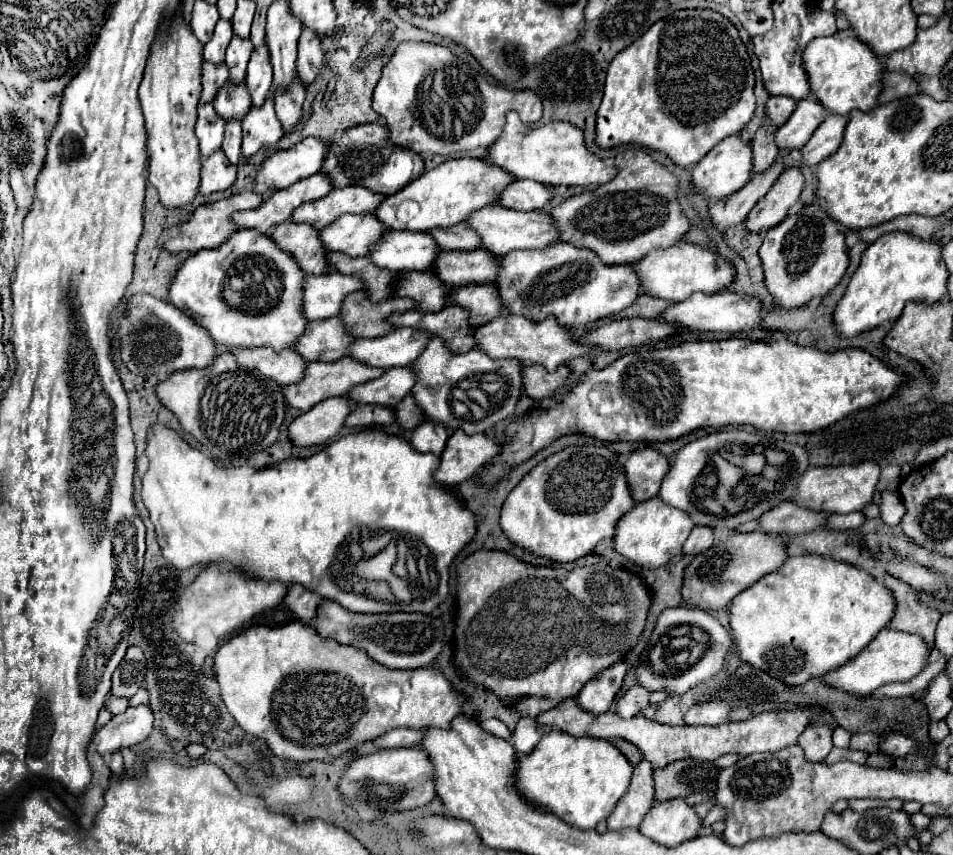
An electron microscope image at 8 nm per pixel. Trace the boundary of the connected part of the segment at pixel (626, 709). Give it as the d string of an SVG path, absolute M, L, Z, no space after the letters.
M634 685L632 689L626 691L626 695L618 701L616 713L620 713L620 717L630 719L634 715L638 715L640 711L644 711L646 707L650 707L650 693L646 687L642 685Z

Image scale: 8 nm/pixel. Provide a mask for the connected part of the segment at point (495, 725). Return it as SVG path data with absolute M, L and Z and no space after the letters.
M486 719L486 721L480 723L480 727L482 727L484 733L490 733L490 735L494 735L498 739L510 739L510 735L512 735L508 731L508 727L500 719Z

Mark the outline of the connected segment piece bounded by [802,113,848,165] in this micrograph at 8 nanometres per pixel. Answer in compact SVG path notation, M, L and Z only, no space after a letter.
M828 113L828 117L822 121L822 125L816 129L816 133L810 137L810 141L802 147L802 159L804 165L818 165L820 161L828 159L842 143L844 129L846 129L848 117Z

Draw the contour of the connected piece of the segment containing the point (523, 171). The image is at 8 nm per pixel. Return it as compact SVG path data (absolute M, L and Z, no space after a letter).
M508 113L504 133L494 141L486 157L490 163L504 167L516 179L532 179L544 185L602 185L616 175L604 159L590 153L584 143L584 131L568 121L552 121L542 127L528 127L516 113Z

